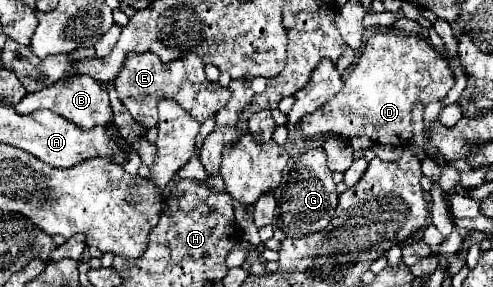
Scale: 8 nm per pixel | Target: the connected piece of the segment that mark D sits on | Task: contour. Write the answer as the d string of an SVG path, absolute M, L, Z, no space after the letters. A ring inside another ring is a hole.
M392 29L372 33L356 63L346 69L344 87L328 103L300 119L298 127L306 137L318 133L336 133L340 137L368 137L380 145L406 147L412 137L410 107L424 99L432 103L442 99L454 85L448 63L430 43L418 35L402 35Z

